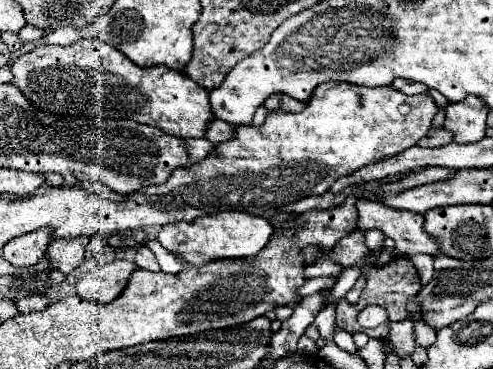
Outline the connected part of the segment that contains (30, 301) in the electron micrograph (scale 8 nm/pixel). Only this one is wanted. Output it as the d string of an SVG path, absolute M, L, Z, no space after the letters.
M27 295L23 299L17 299L17 309L19 313L27 315L27 313L33 313L33 311L41 311L47 307L47 299L43 295Z

